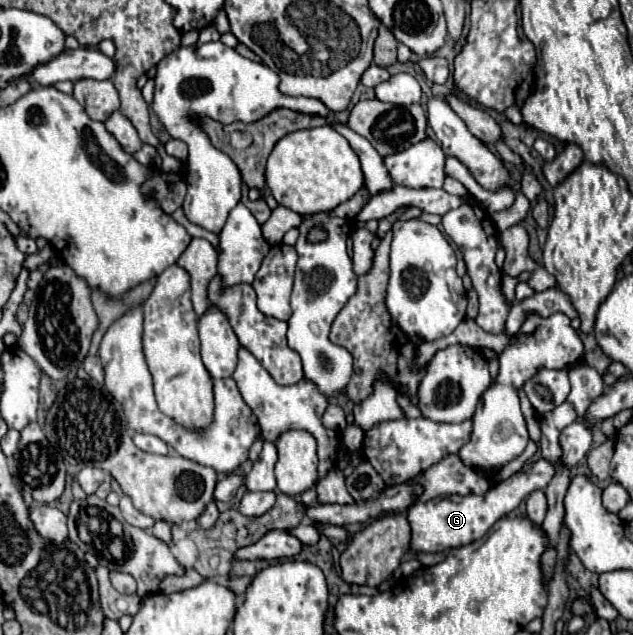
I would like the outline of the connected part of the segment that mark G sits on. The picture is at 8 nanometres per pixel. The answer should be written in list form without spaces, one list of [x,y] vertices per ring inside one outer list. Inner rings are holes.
[[[540,459],[536,463],[526,463],[522,471],[514,473],[510,479],[494,485],[486,495],[470,495],[462,499],[452,497],[436,497],[430,501],[418,501],[408,509],[408,521],[412,527],[412,549],[414,551],[446,551],[450,547],[468,545],[468,541],[480,539],[500,517],[514,511],[524,497],[528,497],[534,489],[544,489],[552,479],[552,465]]]

